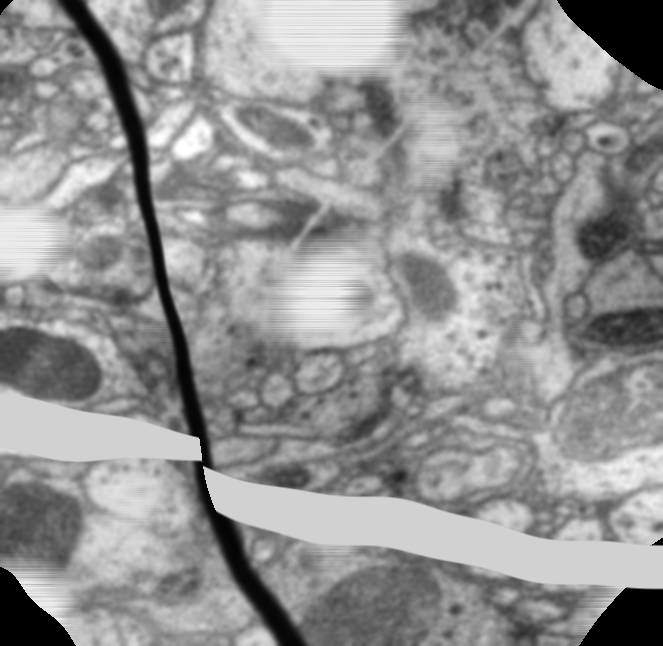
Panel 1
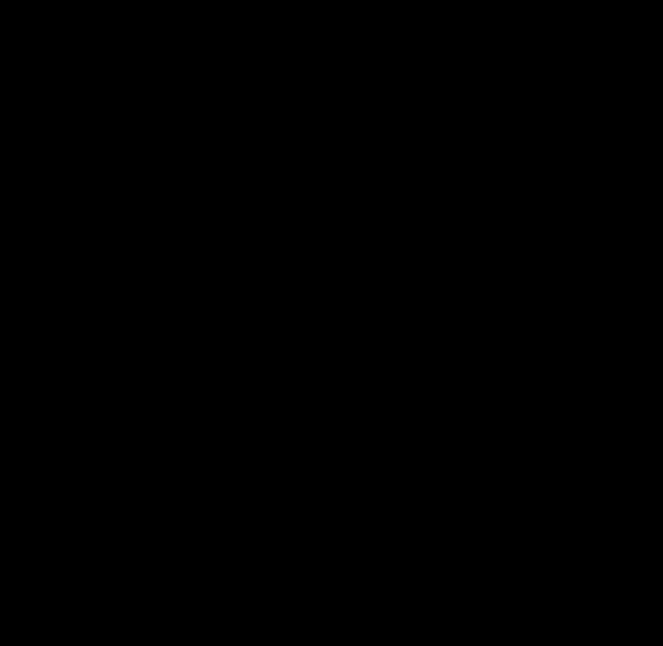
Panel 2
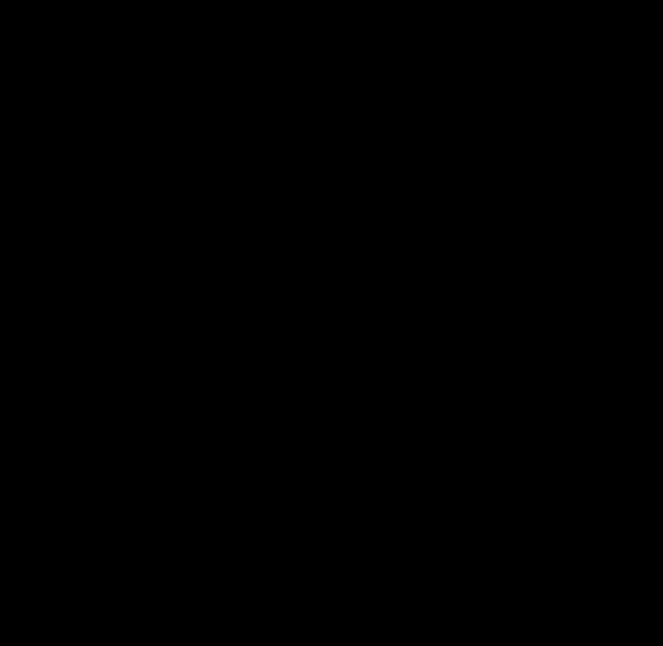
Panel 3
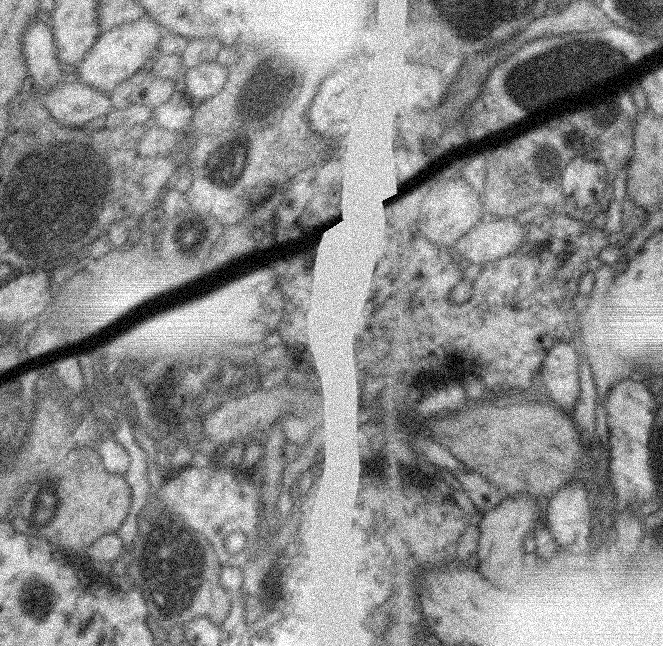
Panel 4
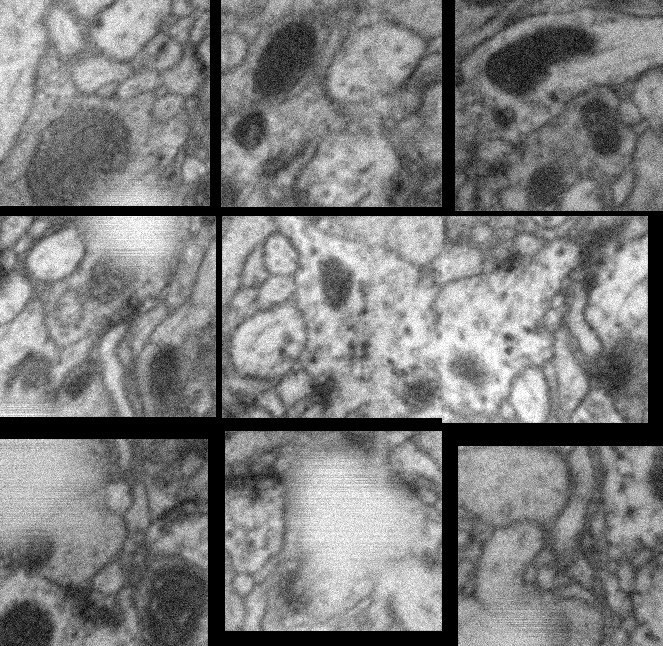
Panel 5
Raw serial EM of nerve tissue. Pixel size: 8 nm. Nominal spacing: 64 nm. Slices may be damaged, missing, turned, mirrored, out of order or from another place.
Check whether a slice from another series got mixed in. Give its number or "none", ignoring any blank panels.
none

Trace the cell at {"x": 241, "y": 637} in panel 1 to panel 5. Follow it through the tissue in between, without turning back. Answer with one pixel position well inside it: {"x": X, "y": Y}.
{"x": 229, "y": 50}

